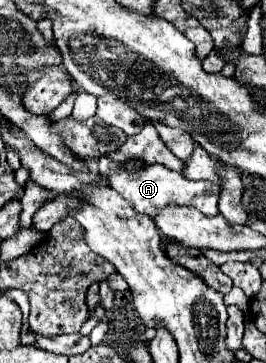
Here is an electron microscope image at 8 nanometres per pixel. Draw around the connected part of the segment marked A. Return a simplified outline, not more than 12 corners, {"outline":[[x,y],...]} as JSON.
{"outline":[[106,156],[102,176],[140,214],[166,204],[218,214],[220,188],[162,164],[126,168]]}

